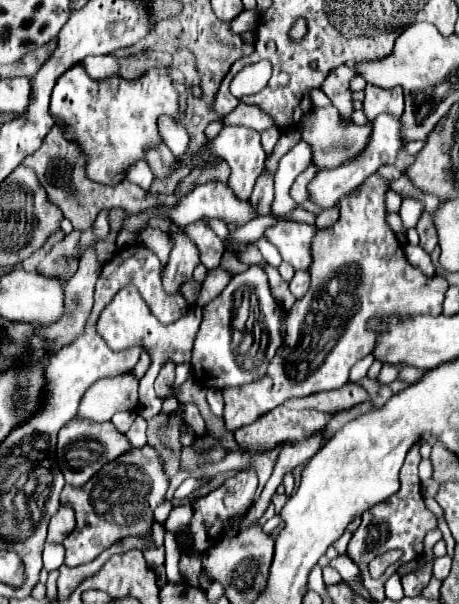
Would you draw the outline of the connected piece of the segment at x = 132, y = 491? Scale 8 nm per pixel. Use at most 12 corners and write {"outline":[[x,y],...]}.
{"outline":[[130,448],[60,500],[76,512],[66,566],[144,536],[168,478]]}

